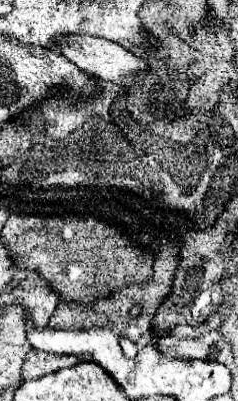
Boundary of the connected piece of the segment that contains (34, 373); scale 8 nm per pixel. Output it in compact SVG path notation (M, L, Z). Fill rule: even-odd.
M31 350L27 354L27 362L23 364L23 380L37 380L43 378L45 374L59 372L63 368L75 366L77 362L91 360L91 358L75 358L75 356L59 356L59 354L47 354L47 352L37 352Z

